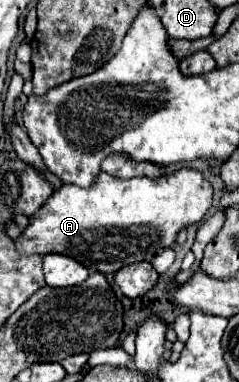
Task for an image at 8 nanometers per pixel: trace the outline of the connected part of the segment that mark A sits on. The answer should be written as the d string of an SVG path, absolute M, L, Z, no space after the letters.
M182 167L170 175L166 173L158 177L158 181L146 175L134 179L116 179L106 173L100 173L98 183L94 183L90 189L62 185L56 193L52 193L52 197L42 205L42 209L30 217L30 227L24 229L20 239L16 239L16 247L22 255L62 253L74 257L78 263L86 267L92 265L92 271L104 275L116 273L118 269L122 269L124 259L126 265L136 261L150 261L162 249L172 247L180 229L202 221L206 211L212 207L212 195L214 189L210 181L192 167Z

